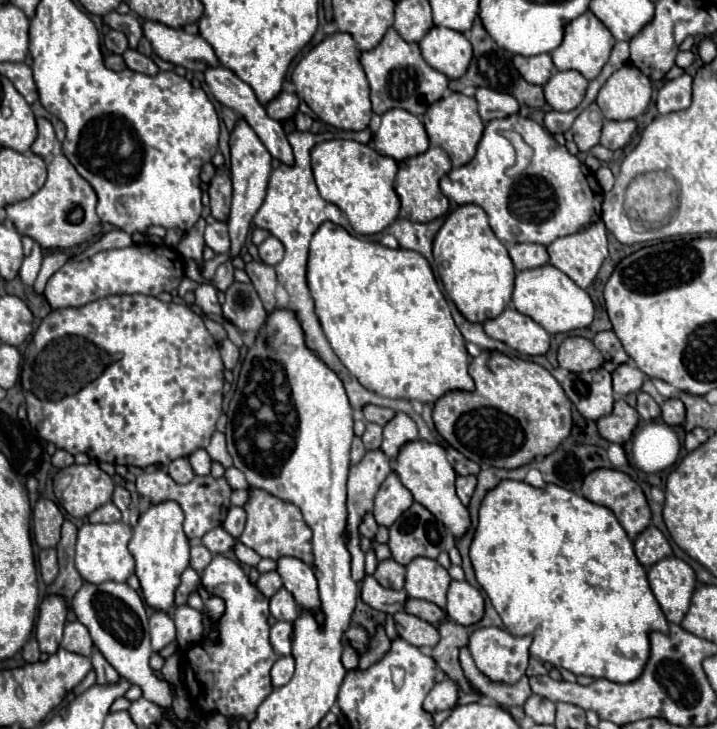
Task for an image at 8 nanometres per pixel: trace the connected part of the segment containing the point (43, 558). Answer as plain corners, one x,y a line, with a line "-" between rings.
42,550
38,554
38,564
40,564
40,574
44,584
52,584
54,578
58,576
58,562
56,562
56,550

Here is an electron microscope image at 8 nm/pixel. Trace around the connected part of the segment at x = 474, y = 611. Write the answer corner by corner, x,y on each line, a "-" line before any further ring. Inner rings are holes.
452,580
448,590
448,616
464,626
478,622
484,614
484,598
478,588
468,584
466,580

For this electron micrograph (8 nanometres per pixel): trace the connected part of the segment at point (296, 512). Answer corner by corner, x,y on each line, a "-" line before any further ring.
248,488
248,492
250,492
250,498
242,506
248,518
246,518
246,528
240,536
240,542
252,548
262,558
278,560
282,556
292,556
292,558
302,560
308,566
314,566
314,554
312,554
312,544
310,544
312,532
310,532
310,526
304,522
300,508
260,488

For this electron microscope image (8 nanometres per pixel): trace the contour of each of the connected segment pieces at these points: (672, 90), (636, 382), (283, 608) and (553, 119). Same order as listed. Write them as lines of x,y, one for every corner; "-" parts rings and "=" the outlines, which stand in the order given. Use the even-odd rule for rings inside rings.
686,72
674,80
664,82
656,96
656,108
660,114
678,112
688,108
692,102
692,76
=
624,362
620,366
616,366
616,370
612,372
612,380
614,380
614,392
620,396
626,396
630,392
638,392
642,382
644,382
646,374
636,368
630,362
=
280,588
270,598
270,612
272,612
272,616
276,620
288,620
288,622
294,622
300,616
298,604
296,604
294,596
286,588
=
578,106
576,110
570,110
570,112
558,112
558,110
550,110
546,112
544,116
544,126
548,128
548,132
556,134
556,132
566,132
572,122
576,120
578,112
582,112
582,106

